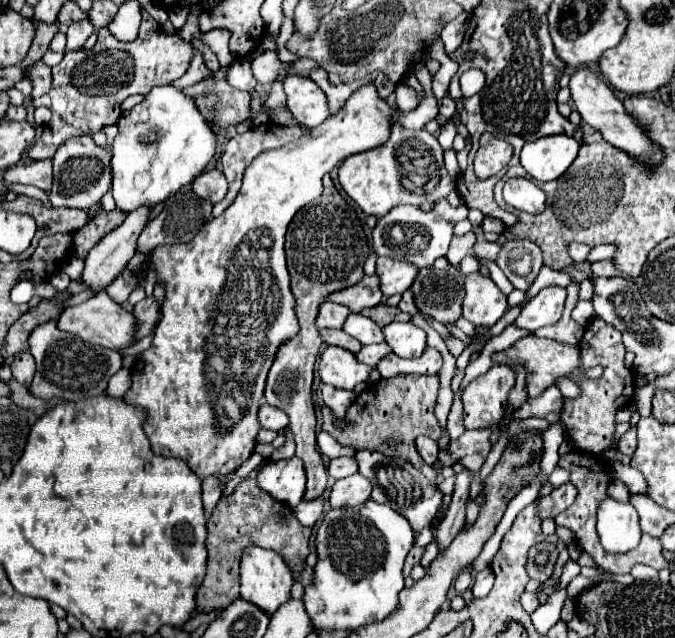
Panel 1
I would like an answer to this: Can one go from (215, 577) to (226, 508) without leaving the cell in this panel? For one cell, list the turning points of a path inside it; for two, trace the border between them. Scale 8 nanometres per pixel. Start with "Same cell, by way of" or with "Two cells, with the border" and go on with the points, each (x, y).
Same cell, by way of (222, 543)

